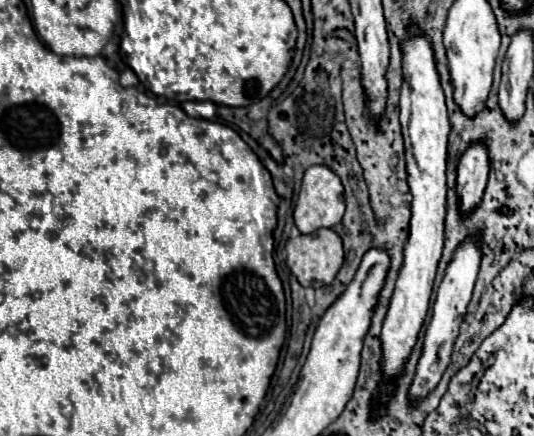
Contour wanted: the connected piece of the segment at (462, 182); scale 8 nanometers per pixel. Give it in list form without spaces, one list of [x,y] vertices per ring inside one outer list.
[[[471,142],[459,158],[457,194],[463,212],[471,212],[483,196],[489,174],[489,150],[483,142]]]

